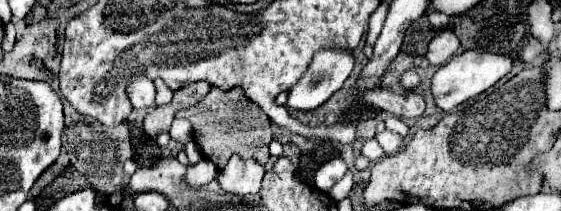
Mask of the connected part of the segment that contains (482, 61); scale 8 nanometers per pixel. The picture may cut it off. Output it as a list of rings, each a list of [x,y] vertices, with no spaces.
[[[466,50],[460,56],[456,54],[446,66],[442,66],[432,80],[432,96],[434,102],[440,110],[450,112],[458,104],[482,94],[490,86],[494,86],[502,76],[506,76],[512,68],[512,60],[508,56],[498,56],[492,52],[476,52],[476,50]]]

